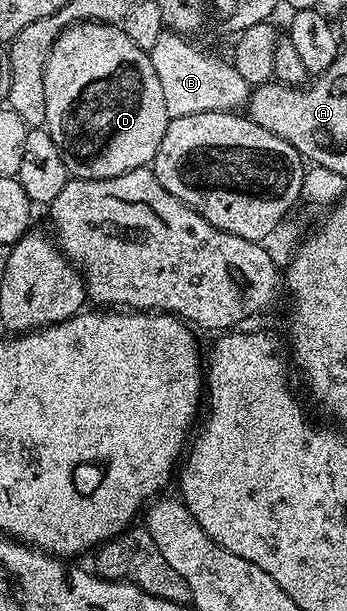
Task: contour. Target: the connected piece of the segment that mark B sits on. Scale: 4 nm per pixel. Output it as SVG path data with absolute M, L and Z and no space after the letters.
M165 28L157 38L156 45L148 52L153 70L160 79L161 90L164 91L168 119L240 109L250 96L251 85L245 82L230 61L205 54L186 40L184 35Z

